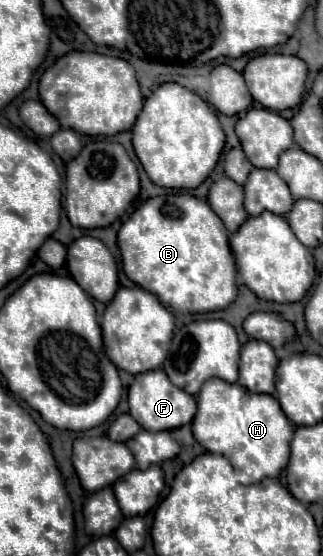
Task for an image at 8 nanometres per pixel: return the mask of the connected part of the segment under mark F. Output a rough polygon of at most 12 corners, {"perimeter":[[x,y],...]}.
{"perimeter":[[162,368],[134,376],[130,416],[144,430],[174,430],[196,414],[194,396]]}

